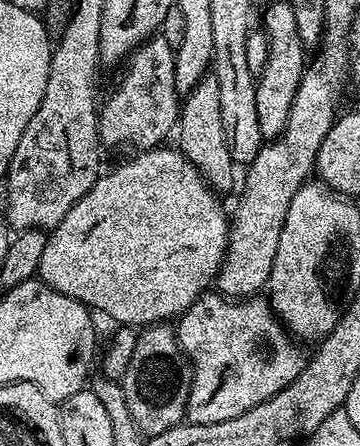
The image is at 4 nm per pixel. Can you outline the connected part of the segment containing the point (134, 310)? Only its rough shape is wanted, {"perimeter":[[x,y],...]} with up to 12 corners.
{"perimeter":[[179,148],[100,175],[39,280],[117,326],[220,273],[230,217]]}

